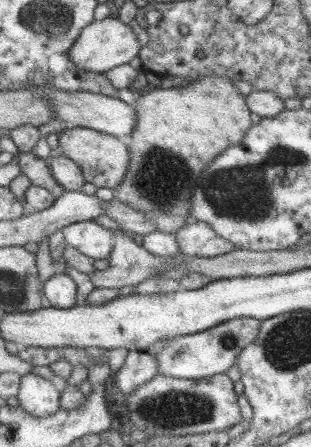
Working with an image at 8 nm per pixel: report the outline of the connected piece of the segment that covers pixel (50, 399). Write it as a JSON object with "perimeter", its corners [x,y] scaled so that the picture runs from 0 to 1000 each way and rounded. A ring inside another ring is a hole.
{"perimeter":[[[80,837],[55,884],[64,906],[116,933],[154,933],[193,919],[193,857],[116,837]]]}

